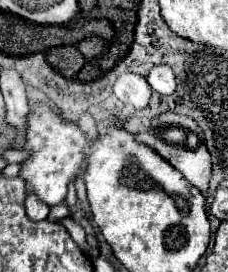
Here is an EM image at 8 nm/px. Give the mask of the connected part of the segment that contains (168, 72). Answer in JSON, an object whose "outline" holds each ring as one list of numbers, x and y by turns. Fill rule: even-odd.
{"outline":[[158,65,154,67,150,73,148,73,148,83,150,87,160,93,160,95,172,95,176,91,176,79,174,79,174,73,170,67,166,65]]}

